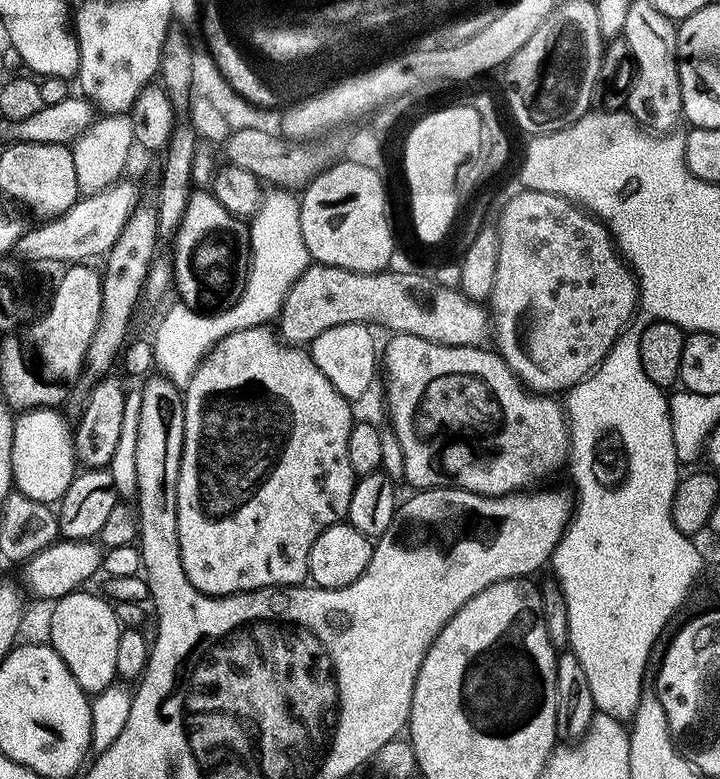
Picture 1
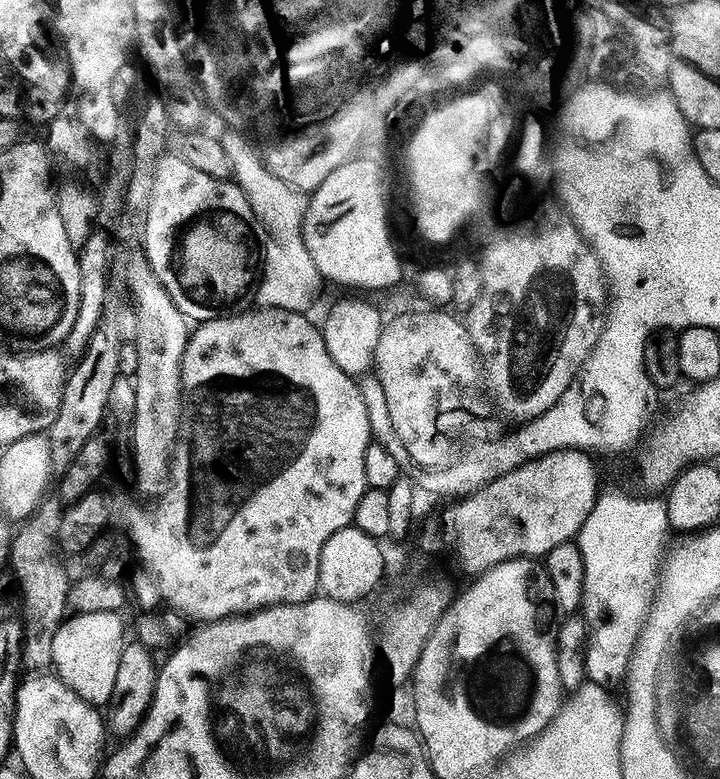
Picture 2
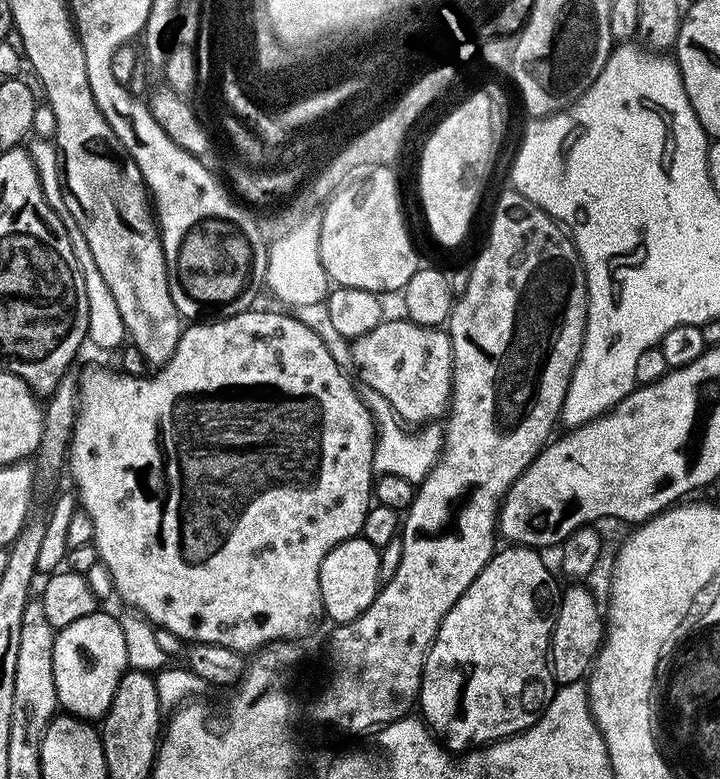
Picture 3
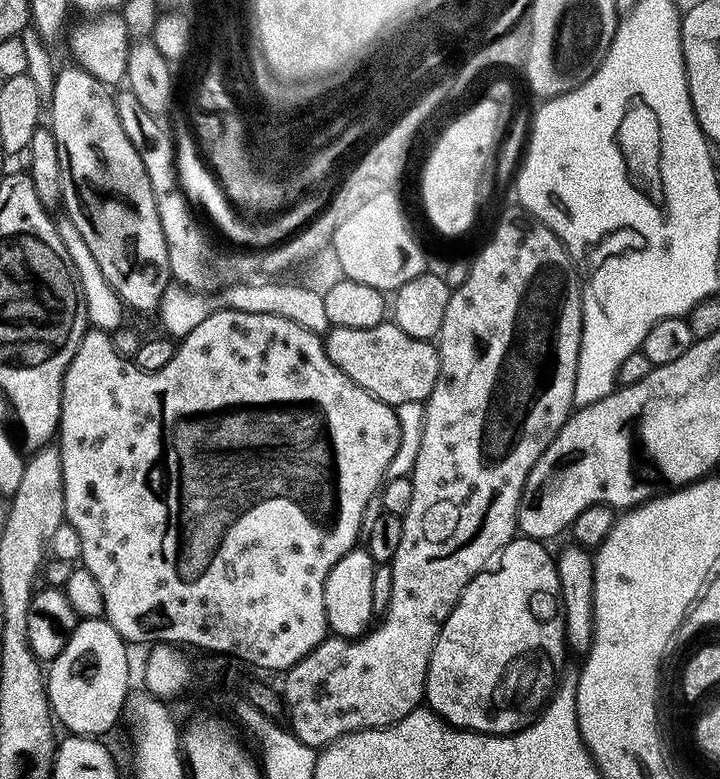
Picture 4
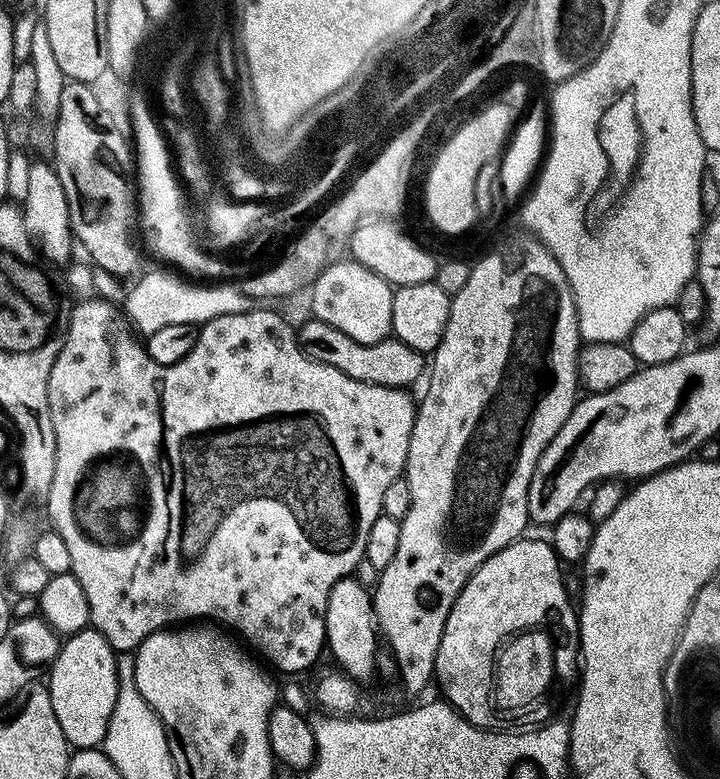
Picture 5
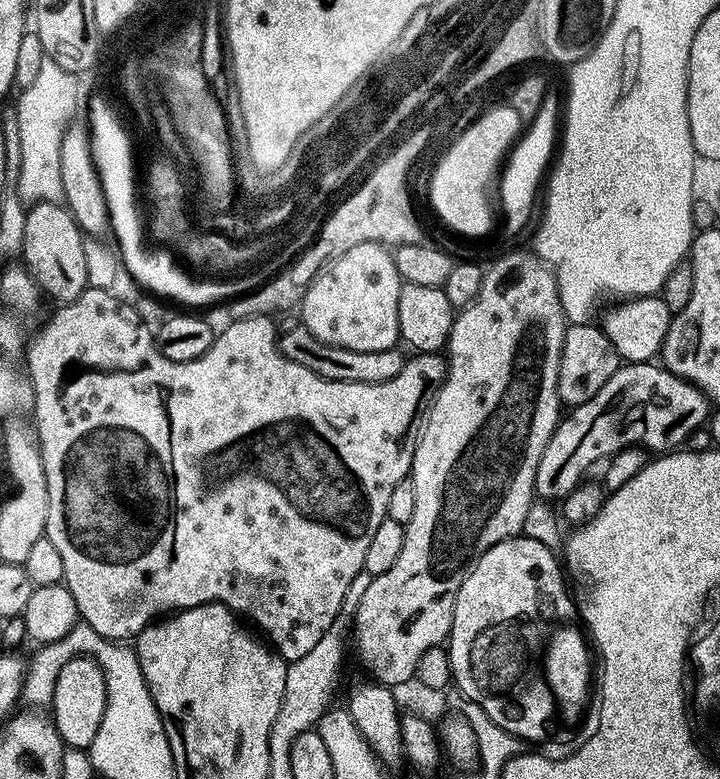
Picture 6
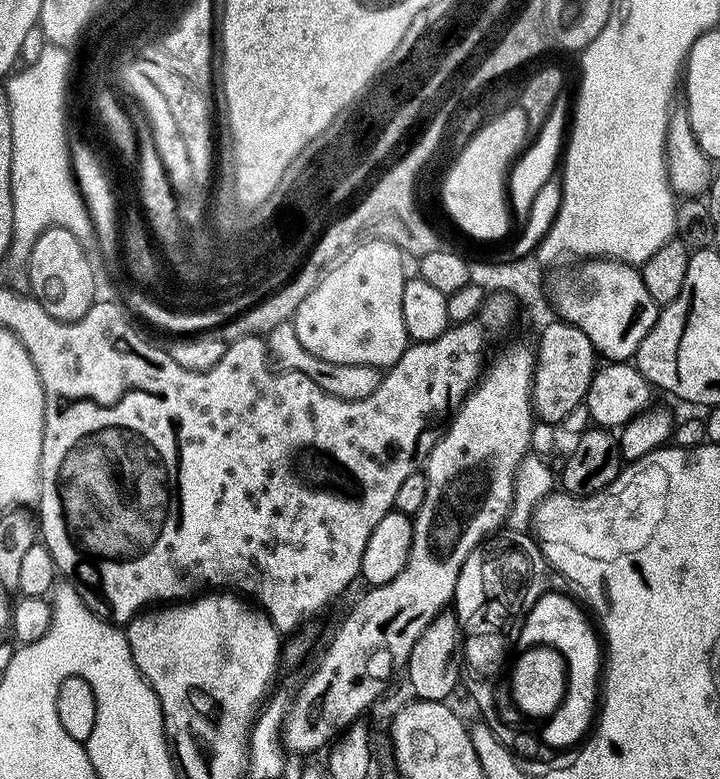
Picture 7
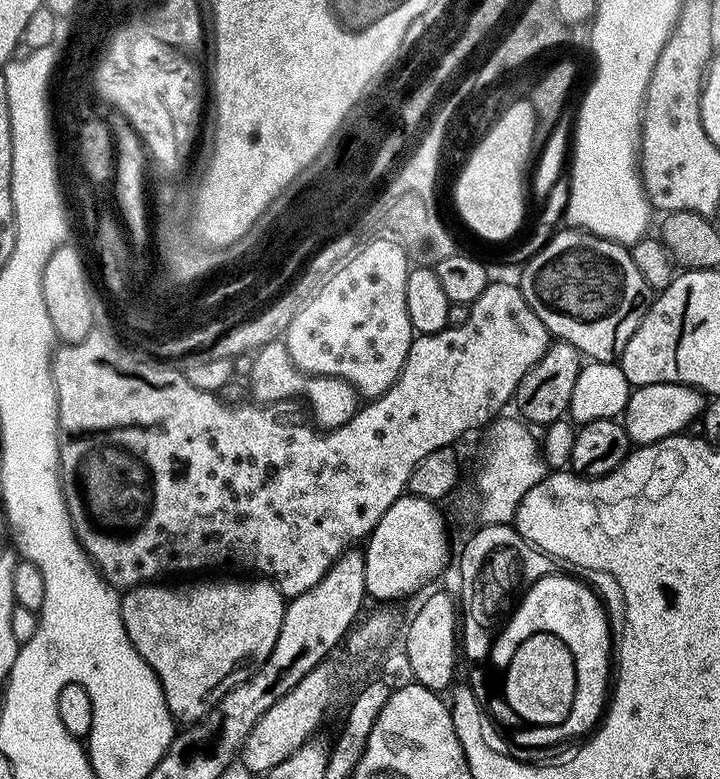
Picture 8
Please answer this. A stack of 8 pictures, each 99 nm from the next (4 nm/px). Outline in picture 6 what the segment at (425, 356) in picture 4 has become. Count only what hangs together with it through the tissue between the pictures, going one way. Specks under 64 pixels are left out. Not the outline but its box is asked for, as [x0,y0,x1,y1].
[279,326,405,384]

